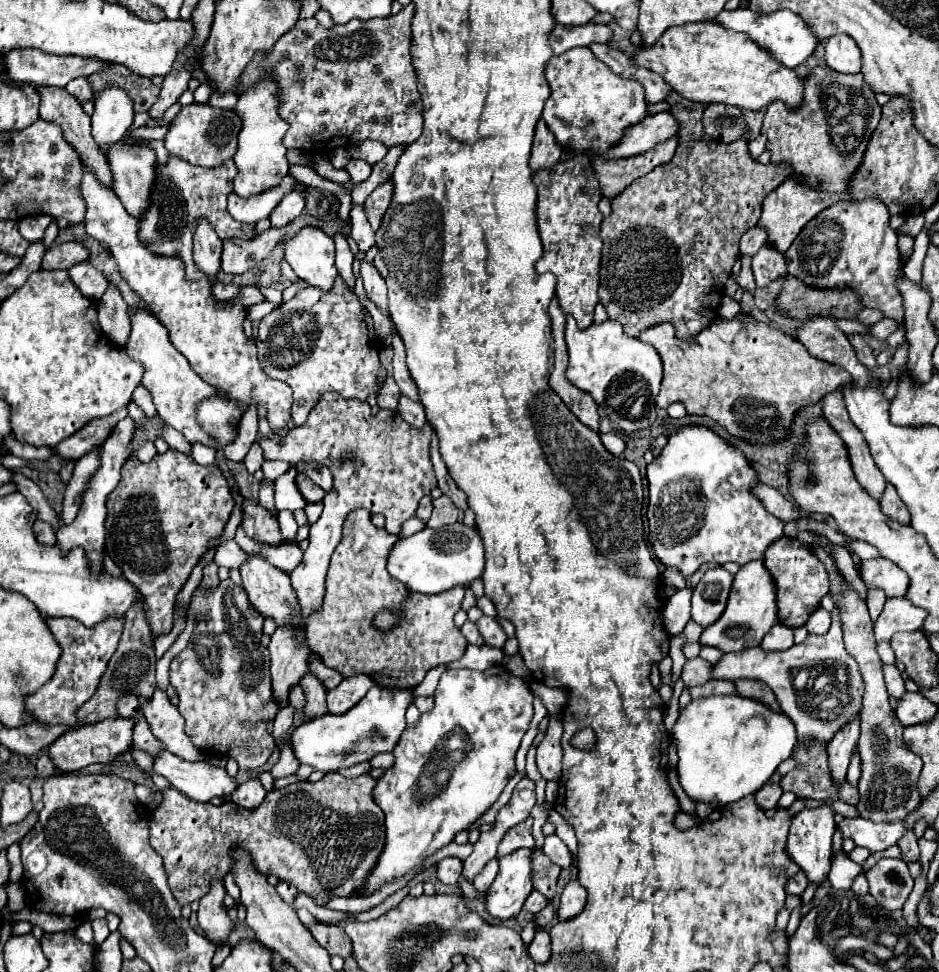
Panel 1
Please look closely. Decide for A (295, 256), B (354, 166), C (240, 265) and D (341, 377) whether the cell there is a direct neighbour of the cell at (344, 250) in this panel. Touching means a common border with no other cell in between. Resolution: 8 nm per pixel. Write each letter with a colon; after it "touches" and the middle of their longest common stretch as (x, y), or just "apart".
A: touches (334, 256)
B: apart
C: touches (340, 231)
D: touches (346, 283)

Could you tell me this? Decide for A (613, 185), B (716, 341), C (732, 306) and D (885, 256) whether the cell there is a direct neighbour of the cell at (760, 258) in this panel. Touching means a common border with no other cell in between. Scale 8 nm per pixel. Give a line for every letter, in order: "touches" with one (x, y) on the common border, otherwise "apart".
A: apart
B: apart
C: apart
D: touches (786, 263)

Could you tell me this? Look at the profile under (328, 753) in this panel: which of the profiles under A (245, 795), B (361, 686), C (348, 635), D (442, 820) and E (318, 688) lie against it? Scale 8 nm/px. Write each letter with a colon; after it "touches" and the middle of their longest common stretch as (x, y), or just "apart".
A: apart
B: touches (354, 705)
C: touches (394, 687)
D: touches (398, 739)
E: touches (317, 716)

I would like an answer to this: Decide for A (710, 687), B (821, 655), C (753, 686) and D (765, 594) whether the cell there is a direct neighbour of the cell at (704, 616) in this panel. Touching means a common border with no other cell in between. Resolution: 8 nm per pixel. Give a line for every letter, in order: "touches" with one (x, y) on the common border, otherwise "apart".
A: apart
B: apart
C: apart
D: touches (725, 606)

